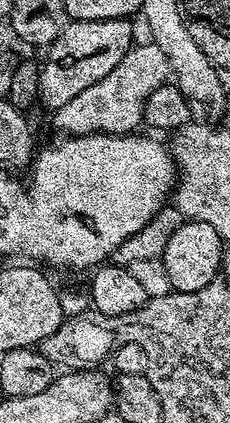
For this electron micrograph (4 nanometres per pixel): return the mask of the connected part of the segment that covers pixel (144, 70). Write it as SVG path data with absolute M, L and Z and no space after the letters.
M144 41L143 44L133 45L117 61L116 67L101 81L89 85L73 101L61 105L50 116L51 127L55 131L63 131L64 136L73 135L94 135L102 133L105 135L129 135L140 130L143 123L144 103L149 99L149 93L153 89L164 86L169 79L169 68L165 53L155 43Z

